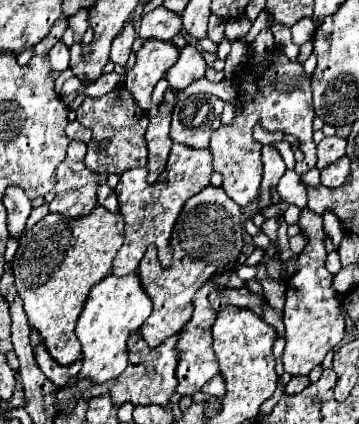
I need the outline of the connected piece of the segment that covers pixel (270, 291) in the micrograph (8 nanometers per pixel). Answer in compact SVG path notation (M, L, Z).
M258 264L257 268L256 279L262 284L262 288L264 288L264 298L270 302L272 308L276 308L278 312L282 312L284 300L286 300L284 298L284 282L282 280L268 280L264 264Z

